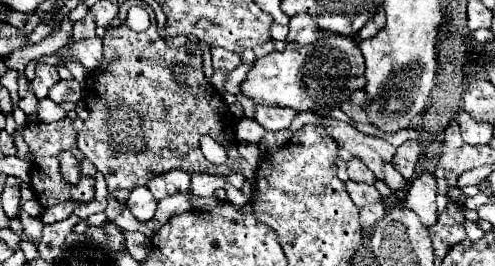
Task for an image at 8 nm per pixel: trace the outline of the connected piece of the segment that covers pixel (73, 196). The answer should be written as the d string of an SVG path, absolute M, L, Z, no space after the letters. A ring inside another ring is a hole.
M68 117L59 120L59 122L29 122L23 130L21 130L21 136L23 140L29 144L31 148L31 154L35 156L35 164L31 166L29 170L29 184L35 192L35 198L37 202L43 206L43 208L51 208L53 204L61 204L61 202L77 202L77 204L87 204L95 198L95 172L97 168L91 164L91 162L84 156L84 154L77 147L77 132L73 130L71 126L73 122ZM63 150L69 150L79 159L81 164L81 180L79 180L79 186L67 186L63 180L61 180L61 174L59 174L59 162L56 162Z

